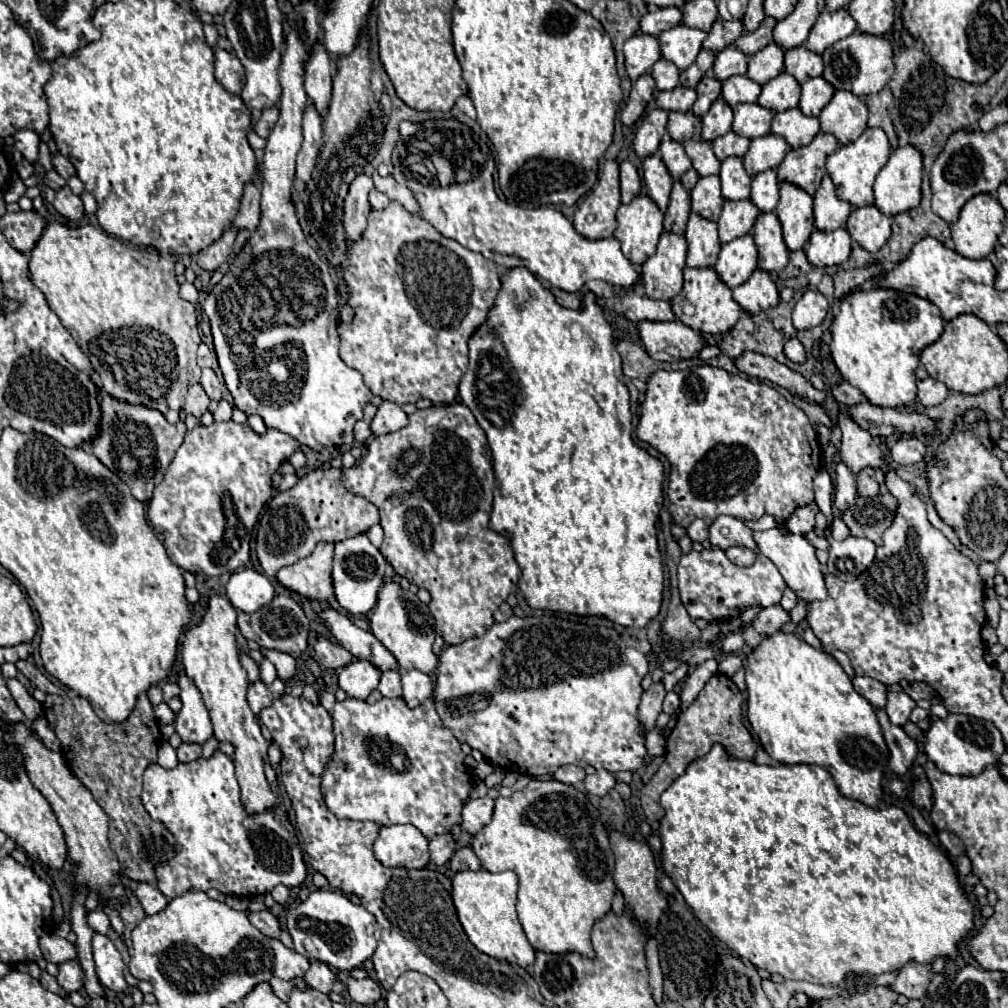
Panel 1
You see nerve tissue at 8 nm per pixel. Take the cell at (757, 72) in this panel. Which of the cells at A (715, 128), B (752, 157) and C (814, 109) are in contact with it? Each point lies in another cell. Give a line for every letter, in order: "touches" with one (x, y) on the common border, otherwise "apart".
A: apart
B: apart
C: apart

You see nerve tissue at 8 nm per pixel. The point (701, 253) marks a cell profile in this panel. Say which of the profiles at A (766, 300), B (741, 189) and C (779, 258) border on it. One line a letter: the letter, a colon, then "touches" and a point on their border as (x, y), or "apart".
A: apart
B: apart
C: apart

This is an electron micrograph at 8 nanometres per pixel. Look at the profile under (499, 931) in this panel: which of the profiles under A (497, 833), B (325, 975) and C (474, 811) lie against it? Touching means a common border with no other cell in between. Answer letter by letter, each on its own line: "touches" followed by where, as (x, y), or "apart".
A: touches (516, 901)
B: apart
C: apart

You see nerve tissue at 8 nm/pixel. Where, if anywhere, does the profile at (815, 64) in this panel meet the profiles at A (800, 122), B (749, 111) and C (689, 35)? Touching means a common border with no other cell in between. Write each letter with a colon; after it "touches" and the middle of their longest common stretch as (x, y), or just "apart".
A: apart
B: apart
C: apart

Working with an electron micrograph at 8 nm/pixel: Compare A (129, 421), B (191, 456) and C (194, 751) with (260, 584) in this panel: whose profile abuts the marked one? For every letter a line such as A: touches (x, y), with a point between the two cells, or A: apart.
A: apart
B: touches (237, 569)
C: apart

